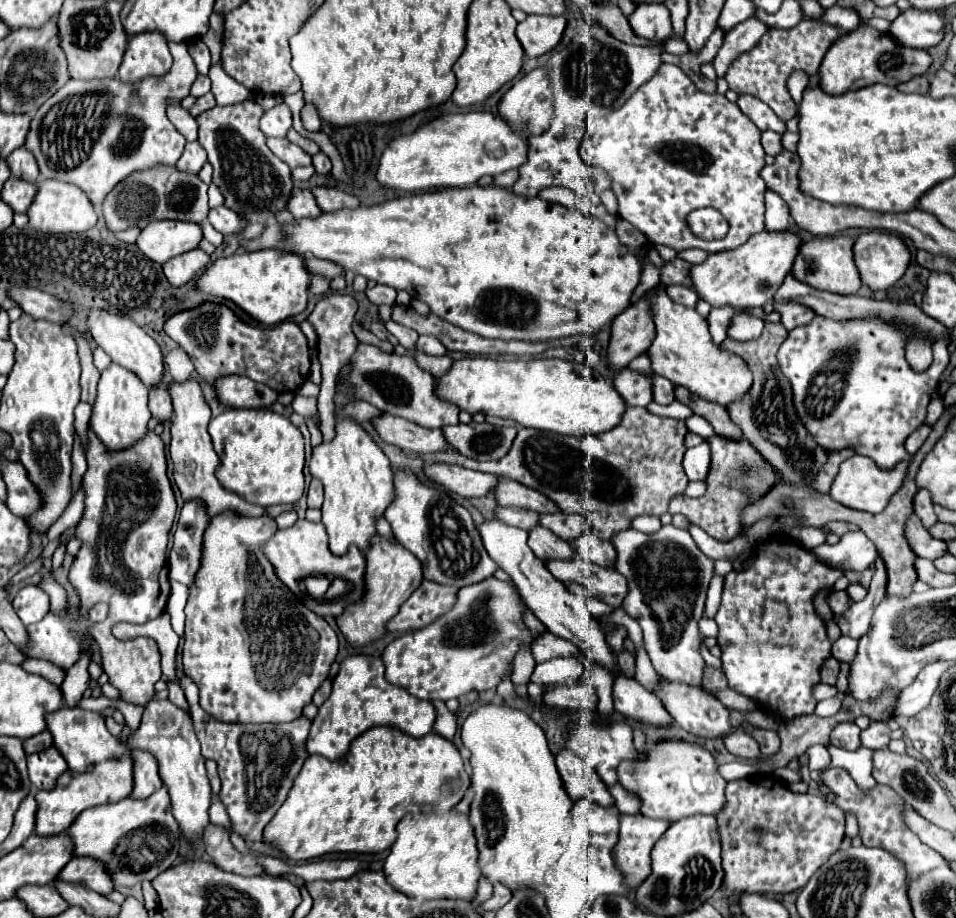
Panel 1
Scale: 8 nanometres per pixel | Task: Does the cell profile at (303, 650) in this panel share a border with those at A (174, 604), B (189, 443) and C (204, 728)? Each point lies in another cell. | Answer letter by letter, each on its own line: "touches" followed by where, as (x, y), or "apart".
A: touches (187, 597)
B: touches (238, 513)
C: touches (235, 721)

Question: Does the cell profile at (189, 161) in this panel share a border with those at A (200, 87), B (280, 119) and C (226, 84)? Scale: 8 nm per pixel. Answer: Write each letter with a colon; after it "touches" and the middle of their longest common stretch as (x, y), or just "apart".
A: apart
B: apart
C: apart

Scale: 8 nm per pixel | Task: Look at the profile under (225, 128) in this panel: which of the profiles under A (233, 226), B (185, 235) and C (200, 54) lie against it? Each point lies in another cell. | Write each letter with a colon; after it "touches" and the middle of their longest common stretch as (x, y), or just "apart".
A: touches (239, 214)
B: apart
C: apart

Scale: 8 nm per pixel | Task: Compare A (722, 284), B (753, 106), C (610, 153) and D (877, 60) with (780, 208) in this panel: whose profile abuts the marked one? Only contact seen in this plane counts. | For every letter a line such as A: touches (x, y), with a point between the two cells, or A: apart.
A: touches (776, 230)
B: apart
C: touches (765, 208)
D: apart

